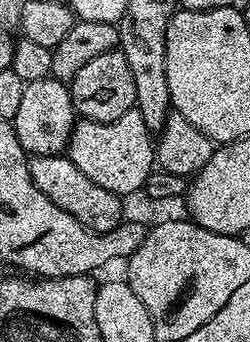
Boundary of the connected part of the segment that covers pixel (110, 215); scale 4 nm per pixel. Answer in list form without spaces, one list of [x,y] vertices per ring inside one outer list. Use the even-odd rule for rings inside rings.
[[[68,154],[32,156],[29,160],[29,172],[31,181],[35,181],[39,193],[55,201],[55,205],[59,205],[63,213],[71,213],[71,217],[75,217],[75,221],[79,221],[79,225],[83,225],[88,231],[108,233],[121,226],[122,196],[103,189],[103,185],[95,185],[95,181],[87,177],[87,173],[81,172],[79,165],[69,160]]]

